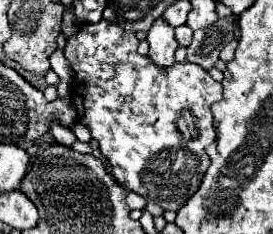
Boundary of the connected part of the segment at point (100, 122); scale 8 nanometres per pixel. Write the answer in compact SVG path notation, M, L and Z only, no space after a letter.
M109 21L81 25L77 35L71 35L65 45L65 57L73 69L71 101L77 109L77 121L83 123L93 139L99 143L99 151L109 159L113 177L121 187L129 187L145 201L157 203L163 209L179 211L199 189L203 173L211 165L205 147L215 141L211 105L221 99L223 87L201 65L173 63L167 69L153 65L149 57L137 53L137 37L133 31L125 31Z

